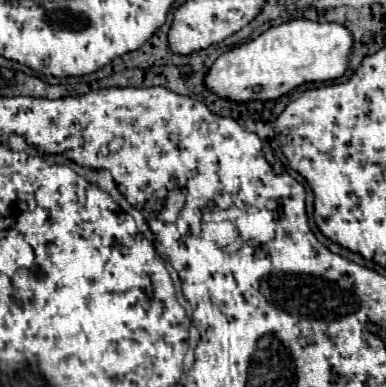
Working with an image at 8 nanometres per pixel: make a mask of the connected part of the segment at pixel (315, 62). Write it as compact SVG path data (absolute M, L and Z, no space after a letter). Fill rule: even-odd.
M289 20L219 56L207 74L207 86L221 98L235 102L275 100L301 84L341 78L347 70L351 48L353 36L343 24Z

